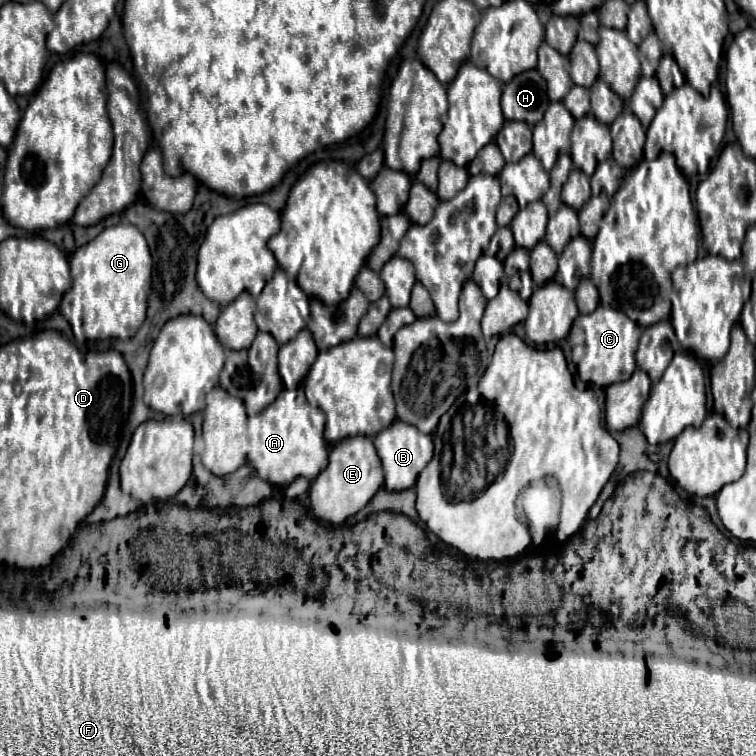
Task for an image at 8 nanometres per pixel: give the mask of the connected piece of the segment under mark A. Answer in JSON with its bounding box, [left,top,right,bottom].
[248,390,328,486]

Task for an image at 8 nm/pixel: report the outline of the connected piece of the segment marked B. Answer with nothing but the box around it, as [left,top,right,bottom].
[374,420,432,490]

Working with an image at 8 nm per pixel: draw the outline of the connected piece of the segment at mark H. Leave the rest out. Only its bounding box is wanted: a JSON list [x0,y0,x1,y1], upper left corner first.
[502,70,550,126]

